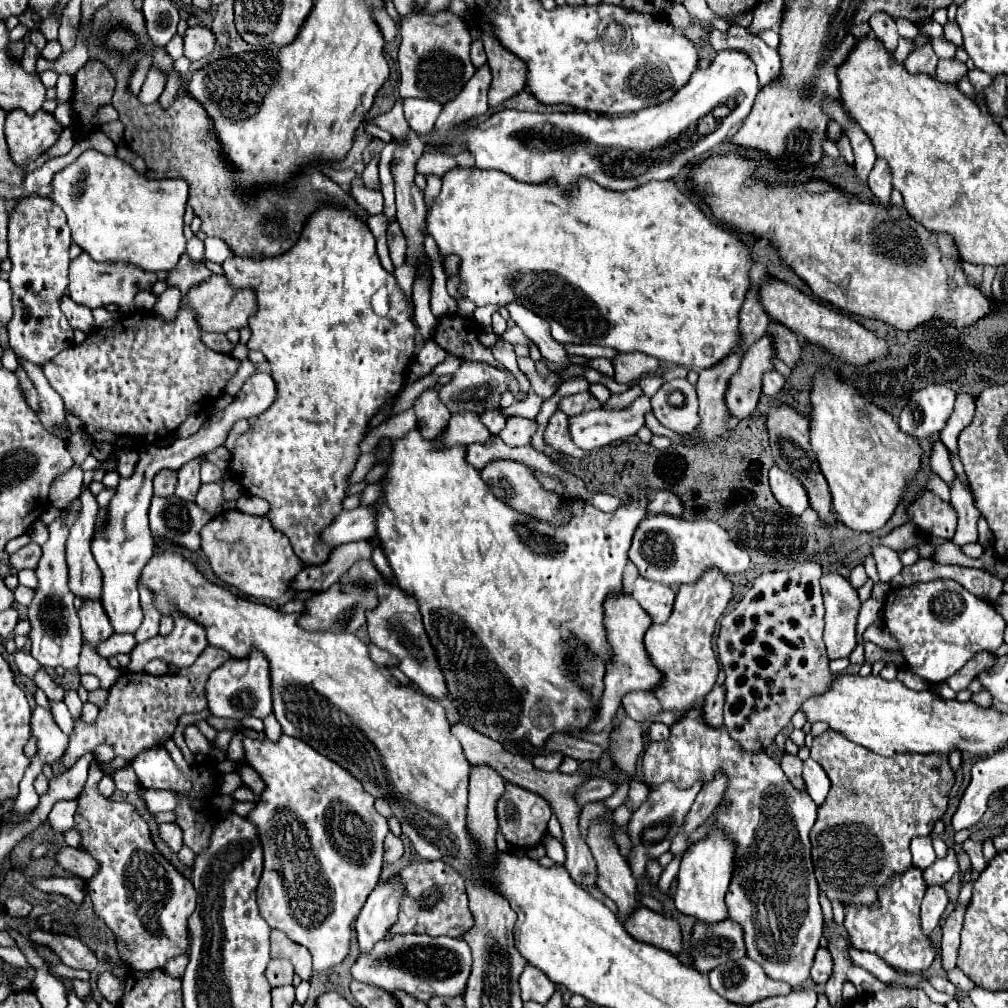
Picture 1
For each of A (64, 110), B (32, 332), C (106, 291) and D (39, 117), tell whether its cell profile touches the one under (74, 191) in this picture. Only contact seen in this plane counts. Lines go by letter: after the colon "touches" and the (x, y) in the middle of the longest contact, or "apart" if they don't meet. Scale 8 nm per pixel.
A: apart
B: touches (65, 215)
C: touches (118, 262)
D: apart

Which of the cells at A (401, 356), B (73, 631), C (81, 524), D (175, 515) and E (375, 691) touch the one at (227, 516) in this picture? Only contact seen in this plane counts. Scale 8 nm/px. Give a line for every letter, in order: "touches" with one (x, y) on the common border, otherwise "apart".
A: touches (288, 538)
B: apart
C: apart
D: touches (200, 531)
E: touches (246, 596)

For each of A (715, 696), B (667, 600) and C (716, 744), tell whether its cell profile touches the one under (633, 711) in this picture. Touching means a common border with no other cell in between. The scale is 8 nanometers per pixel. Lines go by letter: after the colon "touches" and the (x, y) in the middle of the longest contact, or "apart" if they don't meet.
A: apart
B: apart
C: touches (656, 700)

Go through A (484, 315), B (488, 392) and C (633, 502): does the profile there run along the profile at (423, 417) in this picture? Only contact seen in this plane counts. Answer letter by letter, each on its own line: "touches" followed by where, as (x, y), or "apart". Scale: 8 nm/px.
A: apart
B: touches (443, 402)
C: touches (425, 436)

